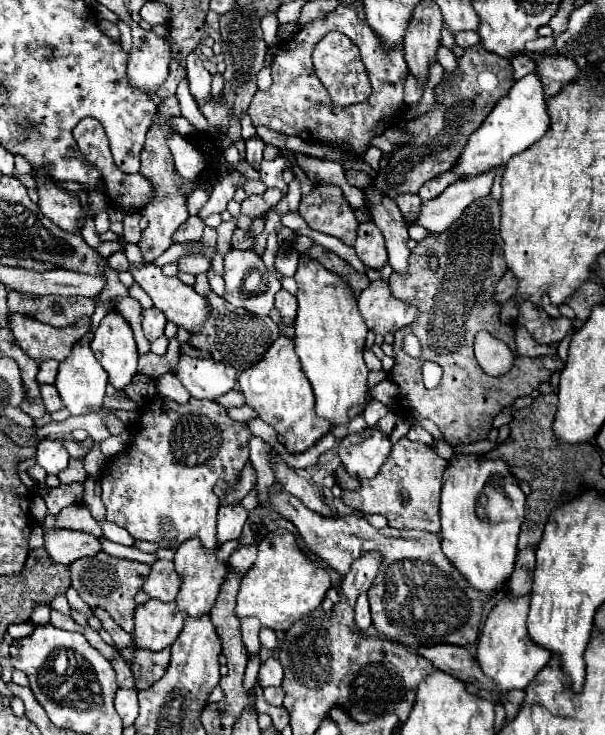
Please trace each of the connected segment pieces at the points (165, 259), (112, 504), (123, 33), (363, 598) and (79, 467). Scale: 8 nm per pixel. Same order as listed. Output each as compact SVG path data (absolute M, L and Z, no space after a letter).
M184 243L184 245L172 245L164 254L153 261L153 264L162 267L167 263L177 262L182 255L186 255L186 251L190 247L194 247L198 243Z
M154 397L140 407L140 419L132 425L132 431L136 433L132 443L110 457L100 473L106 519L124 527L136 541L154 541L160 547L178 549L182 541L200 537L200 541L212 549L216 545L216 513L220 507L214 487L220 479L236 481L248 461L248 439L252 433L246 423L230 419L228 409L216 401L190 399L178 405L168 397Z
M122 21L118 22L117 26L120 30L120 42L122 48L124 49L124 51L129 53L130 49L132 48L131 29L126 23Z
M366 593L358 595L354 609L356 609L356 625L360 629L368 629L372 625L372 619L370 619L370 607L368 607L368 595Z
M70 458L68 467L60 473L60 483L70 485L70 483L84 483L88 475L84 471L84 459Z

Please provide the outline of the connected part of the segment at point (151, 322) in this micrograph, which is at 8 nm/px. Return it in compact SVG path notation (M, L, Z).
M150 307L150 309L142 309L142 331L146 333L148 341L154 341L158 337L164 335L164 325L166 325L166 317L160 309Z

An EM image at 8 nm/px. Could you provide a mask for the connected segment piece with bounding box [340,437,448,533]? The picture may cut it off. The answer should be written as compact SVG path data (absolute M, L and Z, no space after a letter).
M402 437L394 443L388 459L380 467L374 479L360 479L356 491L342 491L342 503L350 509L358 509L364 515L378 513L388 519L390 527L398 529L422 529L430 533L440 533L440 487L442 475L448 461L442 459L434 447L410 441Z

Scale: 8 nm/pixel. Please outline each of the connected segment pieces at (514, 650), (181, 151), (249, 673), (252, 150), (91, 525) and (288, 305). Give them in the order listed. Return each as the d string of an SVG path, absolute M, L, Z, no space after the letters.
M530 595L524 597L502 597L500 603L490 611L482 635L478 641L478 663L482 671L496 683L498 693L508 693L510 689L526 689L534 675L550 661L550 651L542 645L534 645L528 637L526 617L530 609Z
M174 133L168 139L168 143L170 143L172 155L174 155L174 163L178 165L178 169L180 167L184 169L184 177L186 179L198 177L202 173L202 169L204 169L202 167L204 163L200 163L200 159L204 159L204 157L200 155L200 151L198 149L194 151L194 147L188 141L184 141L184 137L180 133Z
M250 657L248 667L246 667L246 675L244 675L244 689L252 691L256 685L256 677L258 677L258 669L260 669L260 657Z
M252 137L246 141L246 161L254 163L254 161L262 161L262 149L264 149L264 141L260 137Z
M74 503L70 507L64 507L54 523L56 529L74 529L84 531L94 537L102 537L102 527L92 519L90 511L82 503Z
M280 289L280 291L276 293L276 303L274 303L274 305L276 305L276 309L280 311L282 317L286 317L286 319L294 319L294 317L296 317L296 309L298 309L296 297L290 295L288 291Z

